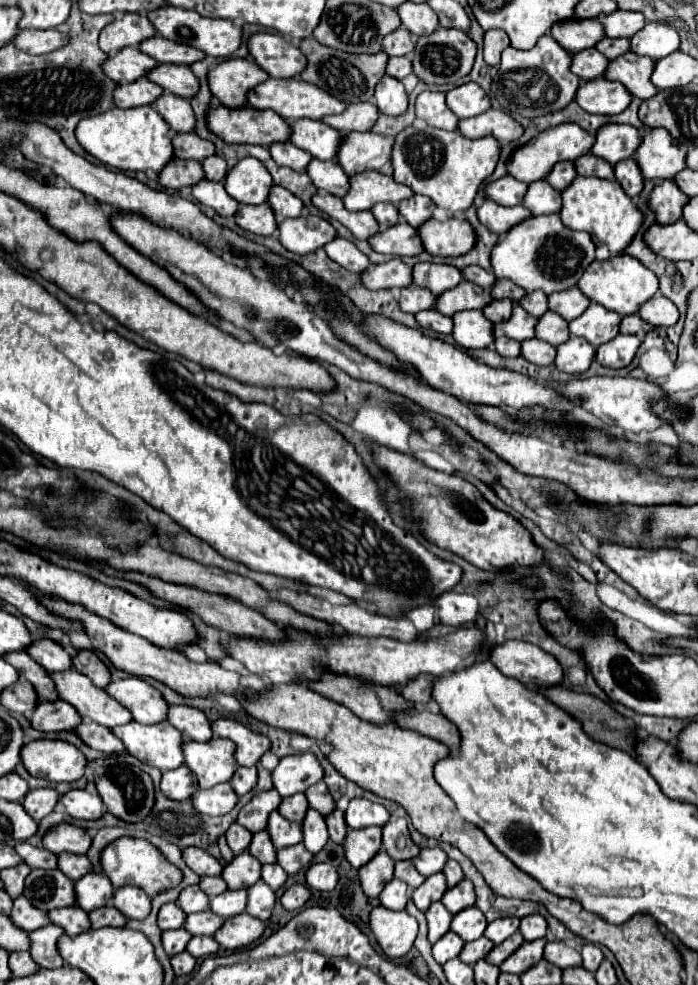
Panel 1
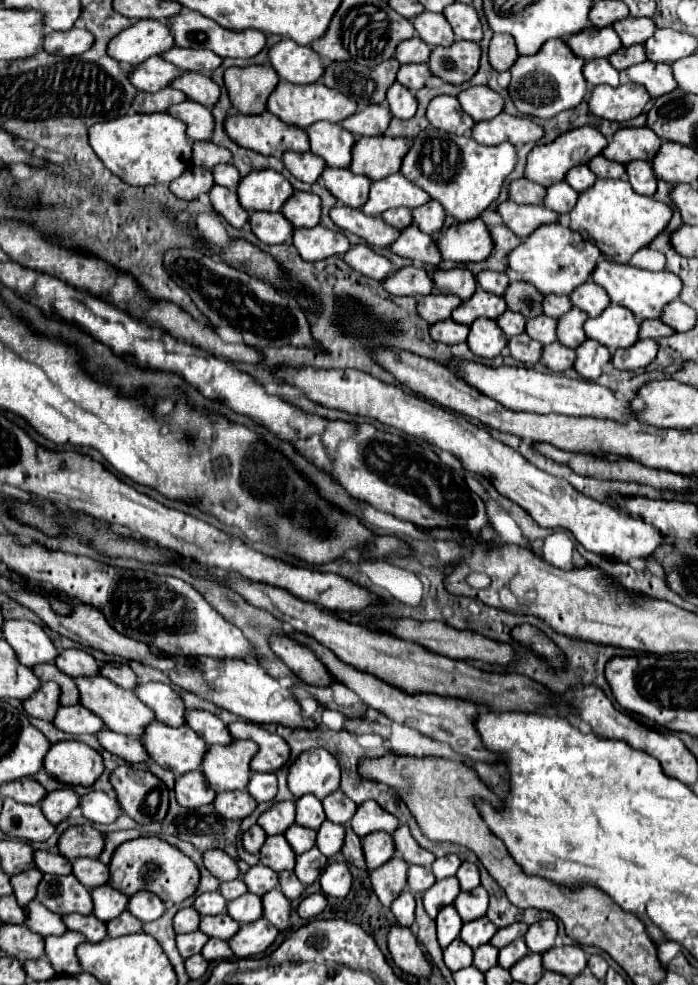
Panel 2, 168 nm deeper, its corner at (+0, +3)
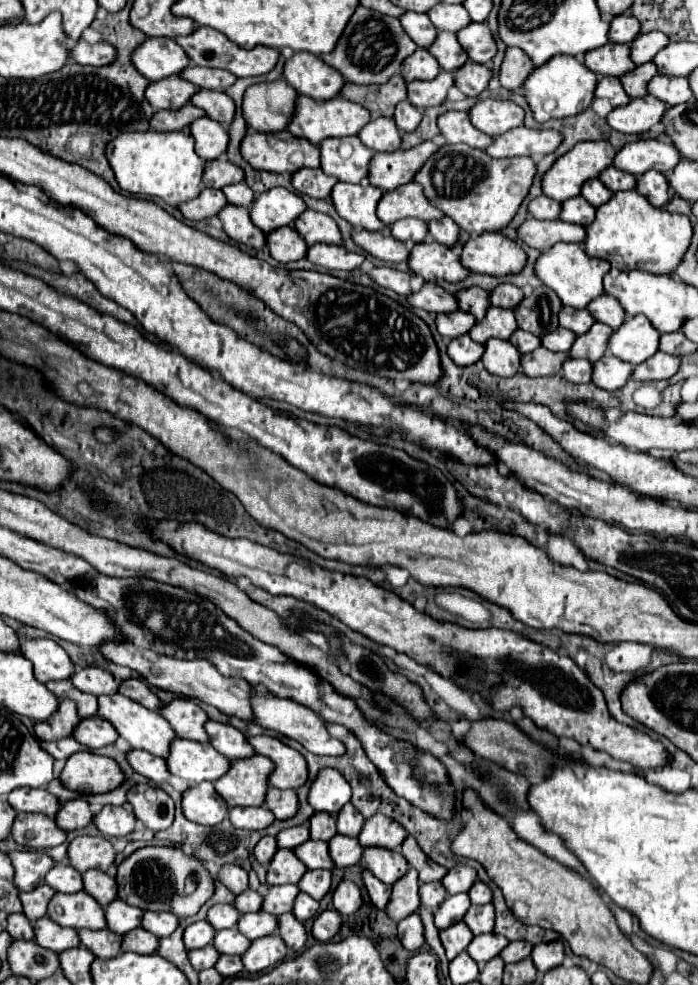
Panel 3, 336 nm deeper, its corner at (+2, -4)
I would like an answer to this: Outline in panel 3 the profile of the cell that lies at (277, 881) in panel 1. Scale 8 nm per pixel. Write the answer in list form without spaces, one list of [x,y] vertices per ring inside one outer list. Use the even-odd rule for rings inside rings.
[[[300,893],[298,895],[298,899],[296,899],[296,903],[294,903],[294,915],[296,915],[296,919],[298,921],[308,921],[308,919],[312,919],[316,913],[320,911],[320,903],[318,901],[314,901],[310,895],[306,895],[306,893]]]

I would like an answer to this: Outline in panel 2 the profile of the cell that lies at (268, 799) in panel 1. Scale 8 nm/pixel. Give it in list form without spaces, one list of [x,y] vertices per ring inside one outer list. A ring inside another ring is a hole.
[[[284,800],[284,802],[272,802],[272,806],[260,814],[258,824],[272,836],[272,834],[282,834],[292,822],[294,822],[294,802]]]

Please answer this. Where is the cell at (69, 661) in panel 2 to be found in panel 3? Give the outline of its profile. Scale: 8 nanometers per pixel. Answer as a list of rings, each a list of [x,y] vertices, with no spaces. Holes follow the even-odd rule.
[[[86,667],[86,669],[76,669],[72,683],[90,695],[114,695],[118,693],[120,681],[116,681],[108,671],[100,667]]]

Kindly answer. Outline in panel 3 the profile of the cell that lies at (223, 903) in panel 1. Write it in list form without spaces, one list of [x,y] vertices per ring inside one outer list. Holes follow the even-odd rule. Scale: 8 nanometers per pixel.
[[[266,911],[246,913],[242,915],[242,923],[238,923],[238,931],[252,941],[266,937],[266,935],[274,935],[278,931],[278,917]]]

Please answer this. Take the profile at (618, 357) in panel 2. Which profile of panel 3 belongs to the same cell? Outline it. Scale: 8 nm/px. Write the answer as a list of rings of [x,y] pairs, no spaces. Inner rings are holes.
[[[658,351],[654,359],[648,359],[646,363],[640,363],[634,367],[634,381],[660,381],[660,379],[670,379],[676,375],[680,369],[680,357],[676,355],[666,355]]]

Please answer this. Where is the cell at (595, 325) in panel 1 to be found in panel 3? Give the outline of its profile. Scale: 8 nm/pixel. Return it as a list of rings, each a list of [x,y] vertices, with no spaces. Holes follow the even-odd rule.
[[[626,317],[622,327],[610,337],[610,353],[622,361],[640,365],[658,353],[660,335],[646,317]]]

